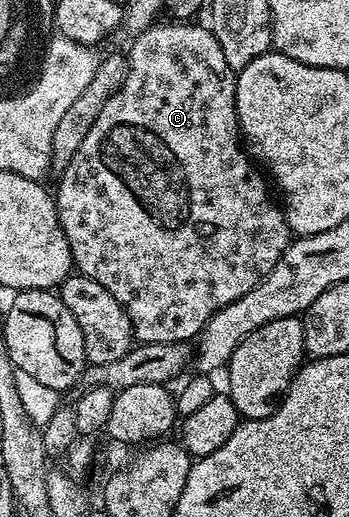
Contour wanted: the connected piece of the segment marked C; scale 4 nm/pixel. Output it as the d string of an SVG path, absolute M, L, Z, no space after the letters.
M198 22L161 23L154 23L153 27L132 37L133 45L127 51L125 77L119 90L111 94L103 110L99 110L95 126L87 130L83 146L75 150L75 158L71 158L64 172L60 173L61 185L55 188L59 222L69 243L76 271L87 278L95 278L103 290L111 290L133 324L134 337L142 344L175 344L189 342L200 336L211 316L223 310L223 306L243 298L243 294L255 290L255 286L259 286L259 282L271 274L291 243L284 211L278 205L277 208L273 205L269 197L270 185L261 181L262 173L243 147L241 127L237 121L237 77L227 58L223 58L223 50L215 34Z

